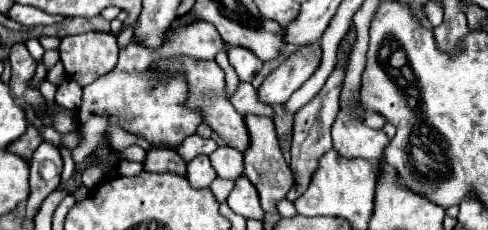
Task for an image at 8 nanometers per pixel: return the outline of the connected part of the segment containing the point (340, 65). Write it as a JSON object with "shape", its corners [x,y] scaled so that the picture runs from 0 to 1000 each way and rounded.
{"shape":[[[717,113],[705,183],[701,183],[701,226],[693,235],[693,270],[680,304],[680,322],[672,330],[668,365],[660,374],[660,391],[639,426],[639,443],[631,443],[623,470],[615,470],[607,496],[602,496],[602,600],[598,600],[598,704],[594,704],[594,730],[598,730],[598,757],[602,757],[602,817],[586,843],[586,861],[594,878],[602,878],[611,852],[619,852],[635,800],[635,765],[639,748],[648,739],[652,722],[652,687],[672,652],[680,643],[680,600],[676,600],[676,557],[680,557],[680,530],[689,513],[689,487],[697,478],[697,391],[701,391],[701,348],[705,348],[705,313],[709,313],[709,278],[713,278],[713,243],[721,226],[721,200],[725,200],[725,174],[730,174],[730,139],[725,139],[725,113]]]}

